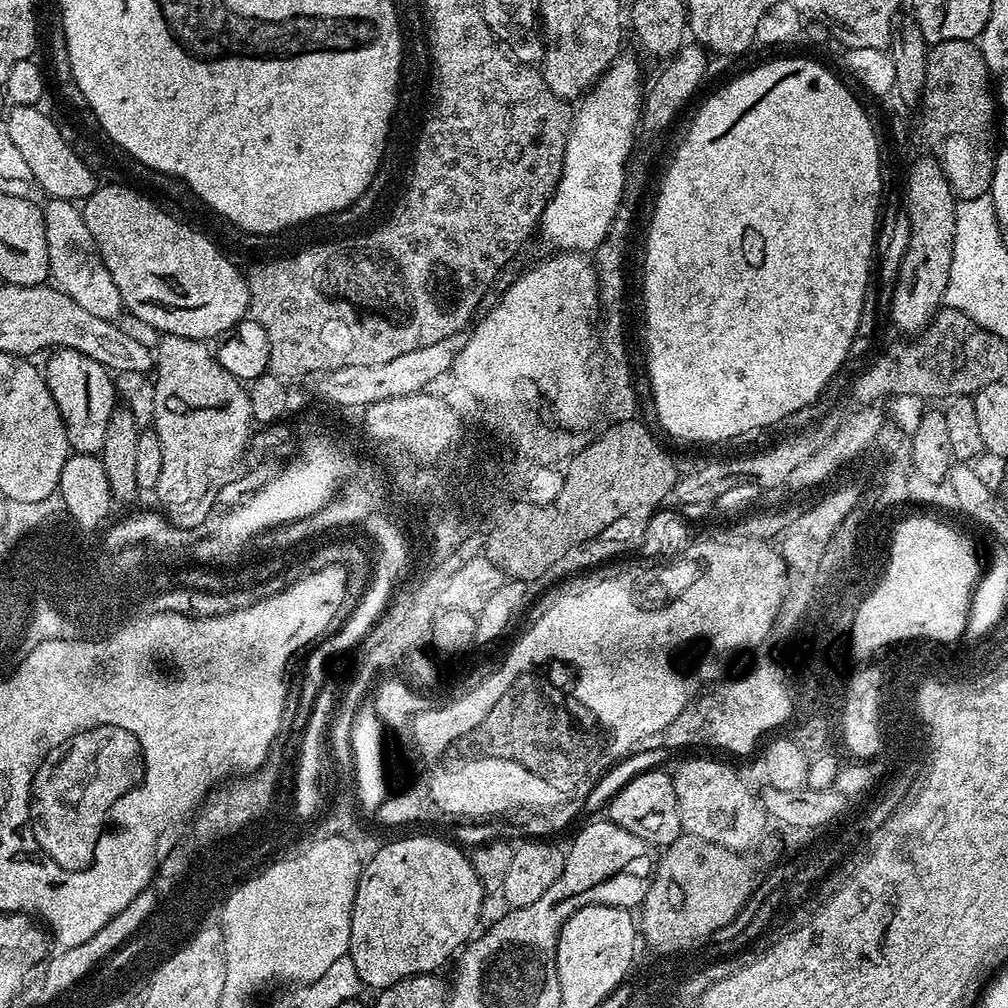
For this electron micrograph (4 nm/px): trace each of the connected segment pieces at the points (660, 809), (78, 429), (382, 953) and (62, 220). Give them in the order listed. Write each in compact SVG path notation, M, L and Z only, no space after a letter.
M664 770L643 772L640 776L634 777L609 801L606 816L612 823L622 826L622 830L638 834L638 838L653 846L667 846L682 833L674 782L671 775Z
M56 348L51 355L53 356L49 358L48 365L43 365L42 375L45 382L48 383L48 389L58 410L62 414L68 447L76 454L99 453L102 442L106 442L106 426L110 422L112 411L118 407L113 373L94 361L93 358L72 348Z
M404 836L389 844L381 843L361 874L352 907L348 955L354 960L362 984L379 990L408 976L440 970L436 968L442 967L448 959L449 963L473 939L484 899L486 893L478 882L478 874L474 874L471 859L465 853L463 856L450 841L436 836Z
M49 199L43 207L46 226L46 244L49 279L53 285L70 296L87 313L106 320L115 321L121 315L124 303L106 270L104 259L96 245L96 239L86 226L81 209L73 202L62 199Z

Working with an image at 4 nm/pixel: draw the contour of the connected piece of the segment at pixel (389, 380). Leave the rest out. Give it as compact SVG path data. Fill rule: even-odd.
M456 332L442 342L434 342L434 346L422 346L422 350L410 350L410 354L382 362L382 366L346 366L325 372L315 381L316 392L328 406L338 408L368 408L391 396L414 396L432 386L428 384L434 383L439 376L447 377L451 373L456 355L467 342L468 336L464 332Z

